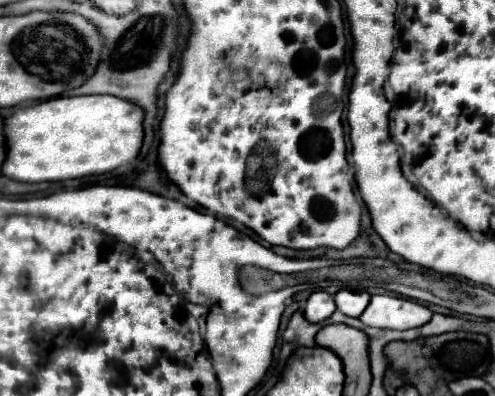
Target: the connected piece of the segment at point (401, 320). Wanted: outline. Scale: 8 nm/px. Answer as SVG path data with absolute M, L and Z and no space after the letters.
M375 294L359 318L367 326L407 330L427 324L431 316L433 312L419 302L399 298L393 294Z

